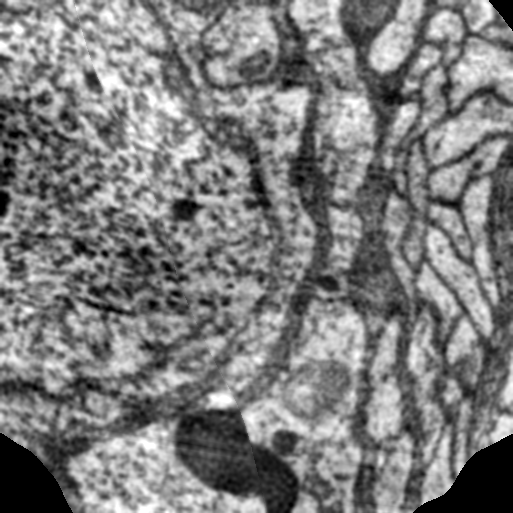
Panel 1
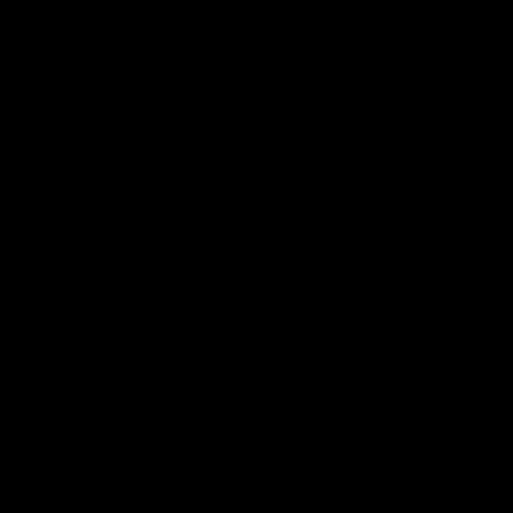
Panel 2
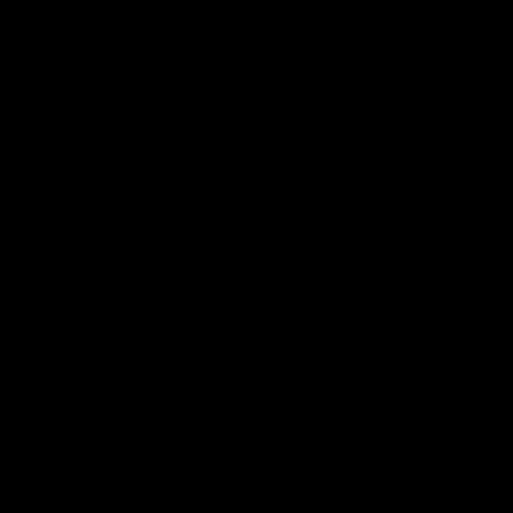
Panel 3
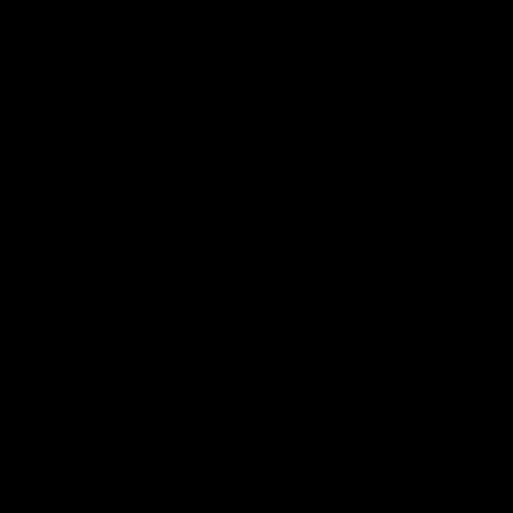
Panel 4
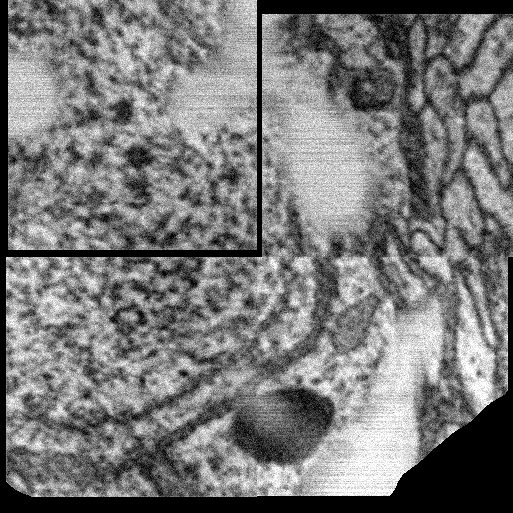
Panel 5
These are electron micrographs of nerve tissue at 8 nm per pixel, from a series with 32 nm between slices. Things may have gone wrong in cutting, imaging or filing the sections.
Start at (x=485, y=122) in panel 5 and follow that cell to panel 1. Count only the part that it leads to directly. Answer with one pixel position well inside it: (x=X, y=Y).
(x=446, y=218)

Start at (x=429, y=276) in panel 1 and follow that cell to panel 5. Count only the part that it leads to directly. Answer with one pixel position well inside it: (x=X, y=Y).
(x=458, y=200)

